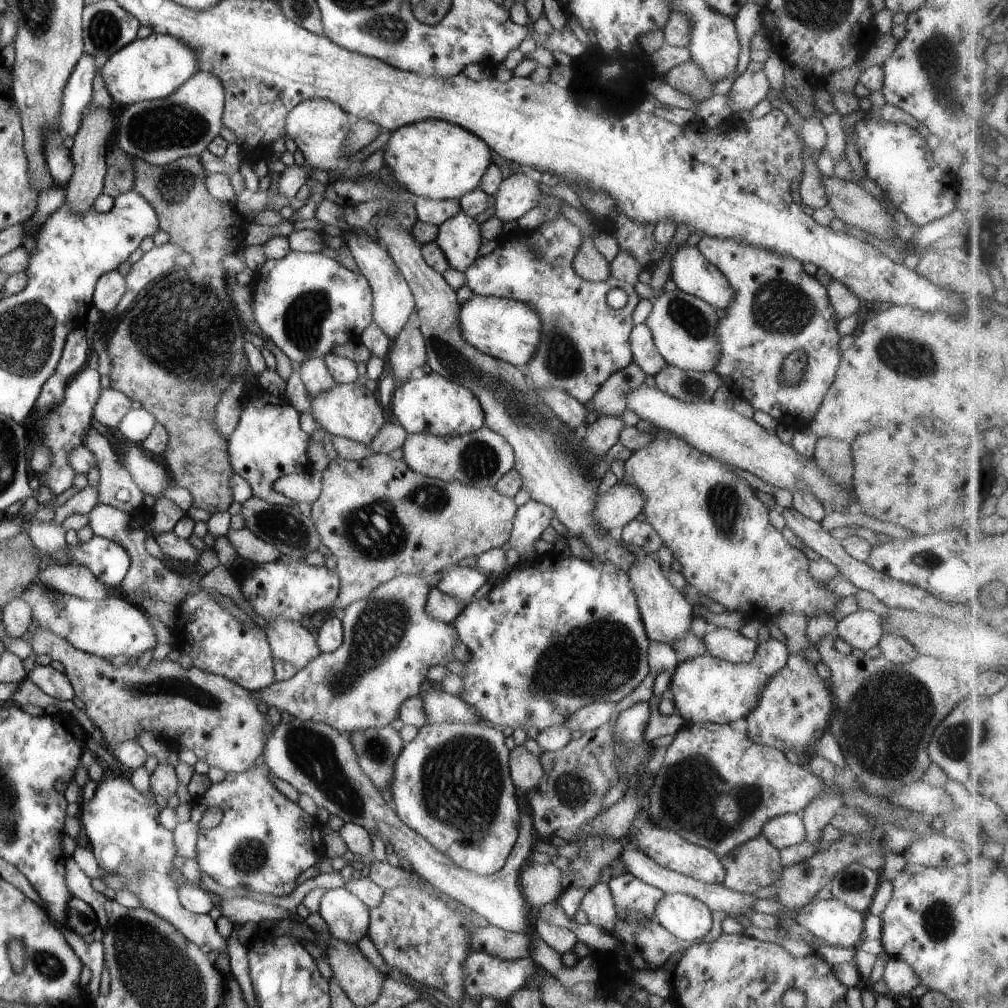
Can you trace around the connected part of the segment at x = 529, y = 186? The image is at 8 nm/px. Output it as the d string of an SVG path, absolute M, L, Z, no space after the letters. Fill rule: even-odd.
M522 172L510 175L494 196L494 215L502 222L517 221L538 204L541 196L537 182L531 177Z

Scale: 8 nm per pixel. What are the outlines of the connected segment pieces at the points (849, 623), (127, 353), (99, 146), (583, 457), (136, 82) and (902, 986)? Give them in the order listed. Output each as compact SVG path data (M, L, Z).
M859 608L856 612L837 621L836 638L847 642L853 649L866 652L874 646L879 646L879 640L884 634L882 625L881 616Z
M200 155L180 157L166 166L151 165L134 158L133 161L135 189L157 209L159 230L168 232L170 241L191 254L193 262L160 280L154 279L138 293L138 302L126 310L126 315L108 338L105 349L111 368L105 383L124 393L131 401L140 401L143 408L150 411L168 431L169 441L161 461L169 470L174 486L189 490L193 506L213 515L227 511L234 502L230 478L235 472L229 461L227 437L221 435L215 423L217 404L230 383L249 368L243 349L248 334L231 300L227 272L221 258L225 254L236 254L240 247L245 247L242 231L247 220L234 204L215 199L208 192L205 185L208 174Z
M90 104L86 116L81 120L81 128L73 134L74 144L69 150L73 157L74 174L64 187L64 202L66 208L75 213L85 213L93 208L94 200L105 190L106 144L110 140L110 132L114 130L114 120L110 109L100 109L96 104Z
M383 210L372 217L370 225L377 230L378 241L387 249L414 295L418 318L416 324L425 338L427 362L430 368L432 368L434 373L468 388L470 392L474 393L475 398L481 404L486 426L492 432L503 436L513 448L515 454L513 468L522 477L521 488L528 493L529 498L552 508L555 517L564 524L569 534L582 540L599 560L612 563L618 570L628 573L635 564L635 554L630 552L627 547L624 547L620 541L612 538L610 533L608 533L609 530L597 525L593 517L593 510L599 494L603 491L604 483L602 478L605 472L608 472L610 464L614 460L624 461L633 452L618 441L604 456L597 457L593 455L587 442L578 438L575 430L562 421L539 397L534 384L526 378L519 367L476 350L462 338L459 331L460 302L458 302L456 291L448 285L442 274L436 272L424 260L421 245L414 238L414 235L408 229L405 229L394 217L384 213Z
M153 32L147 38L134 39L117 53L112 54L101 66L100 74L112 100L118 106L129 107L142 101L158 100L168 96L190 79L196 71L200 70L197 65L195 52L186 43L175 39L173 36Z
M888 958L882 980L892 994L907 994L921 984L918 973L903 960Z

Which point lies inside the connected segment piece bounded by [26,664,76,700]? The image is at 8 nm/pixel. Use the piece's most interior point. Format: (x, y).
(57, 685)

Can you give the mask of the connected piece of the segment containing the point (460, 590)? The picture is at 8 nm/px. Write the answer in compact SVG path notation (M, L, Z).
M454 565L448 572L442 573L435 587L443 593L459 598L467 604L474 600L474 593L485 582L488 576L470 567Z

